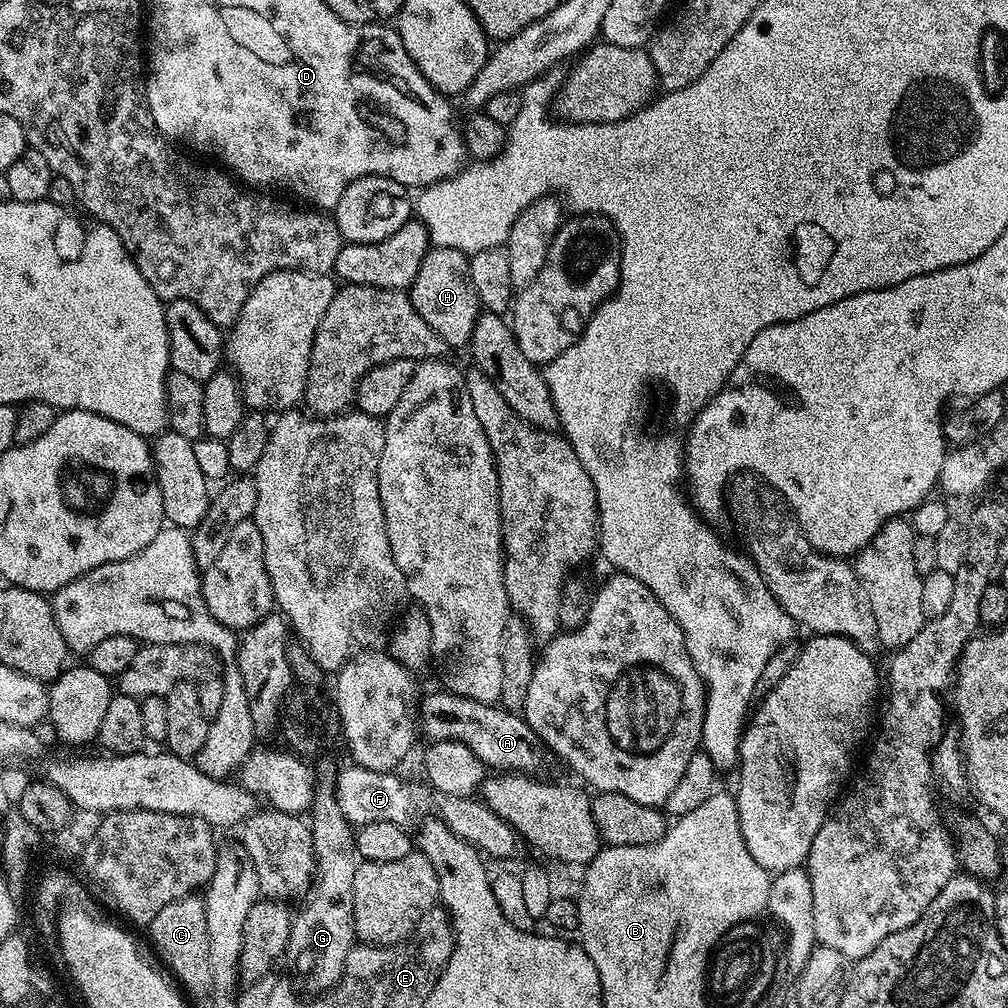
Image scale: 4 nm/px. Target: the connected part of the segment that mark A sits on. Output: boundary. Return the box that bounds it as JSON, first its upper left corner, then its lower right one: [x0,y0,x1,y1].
[418,690,546,774]

